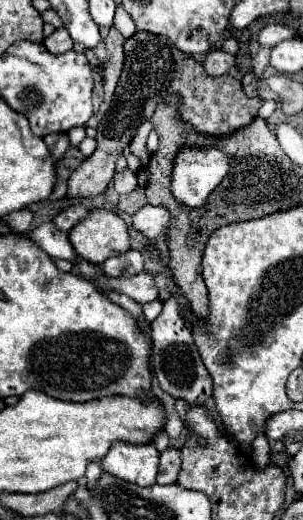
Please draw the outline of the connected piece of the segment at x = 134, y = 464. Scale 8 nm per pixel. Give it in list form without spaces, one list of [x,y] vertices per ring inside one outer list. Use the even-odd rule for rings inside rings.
[[[113,443],[101,467],[119,479],[147,487],[159,473],[159,451],[153,443]]]

